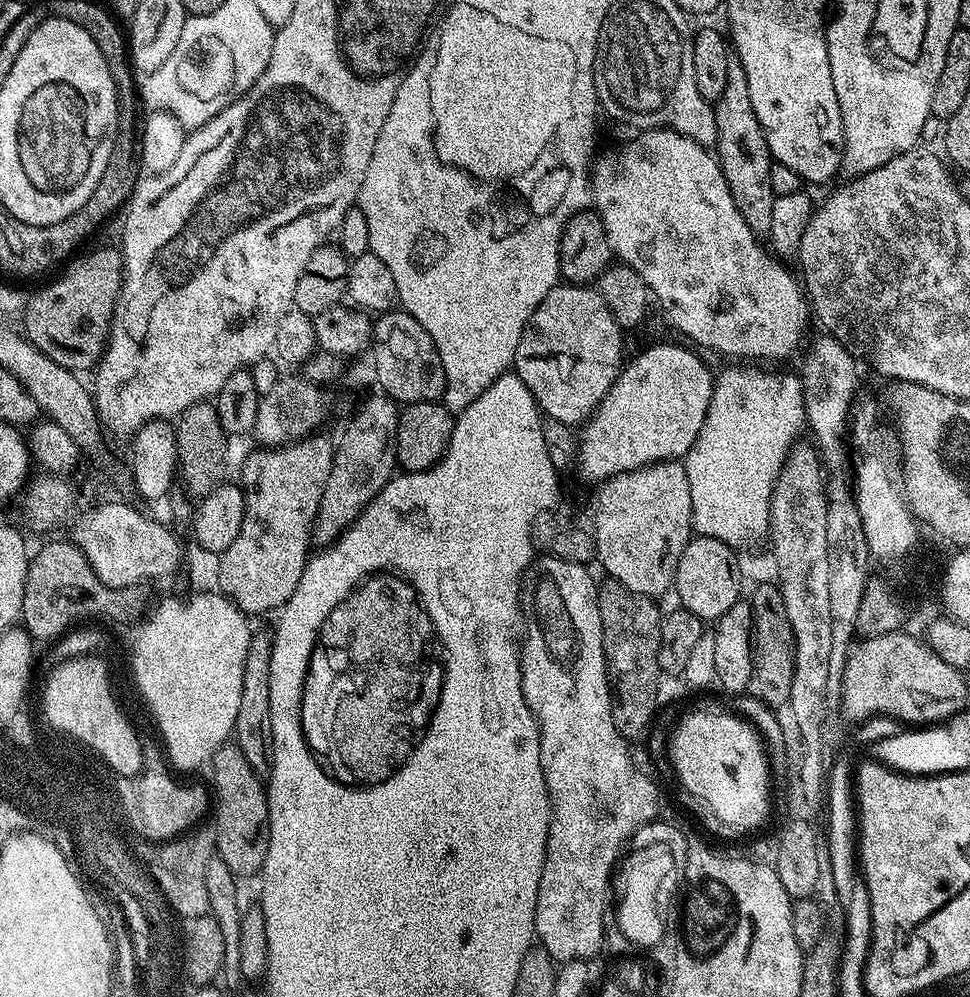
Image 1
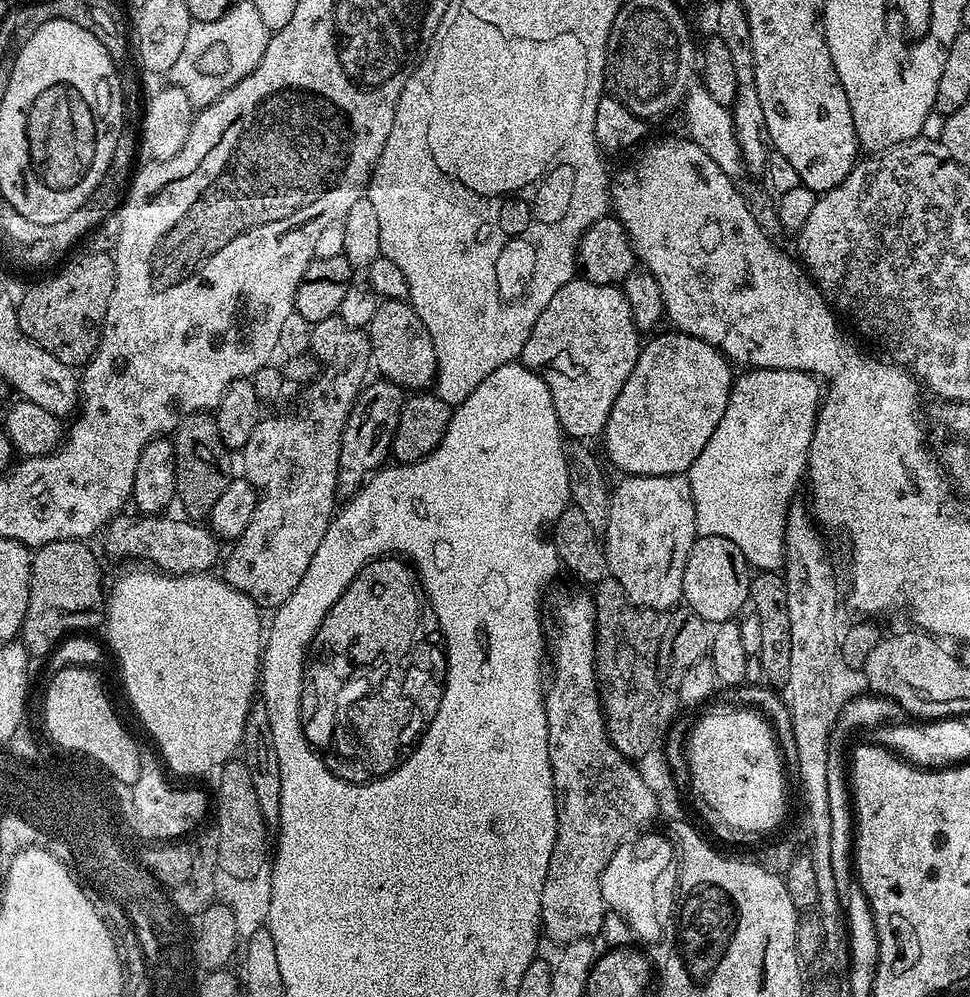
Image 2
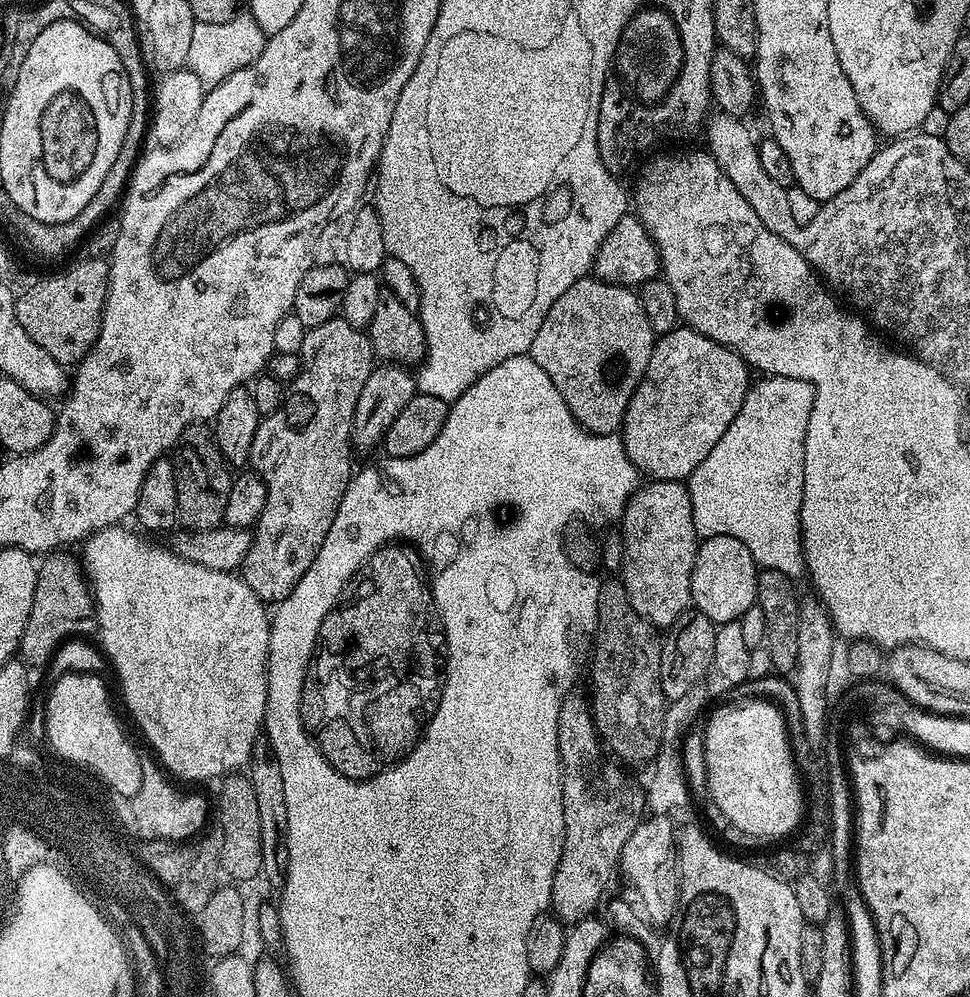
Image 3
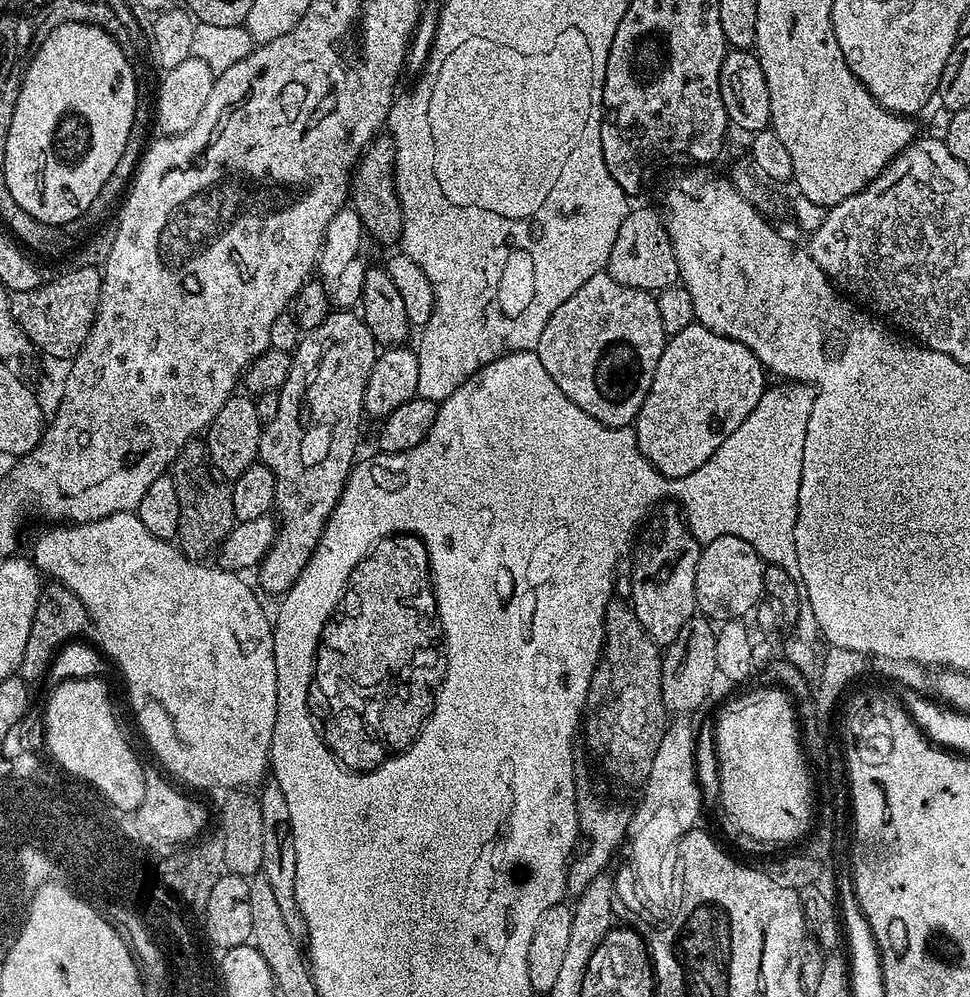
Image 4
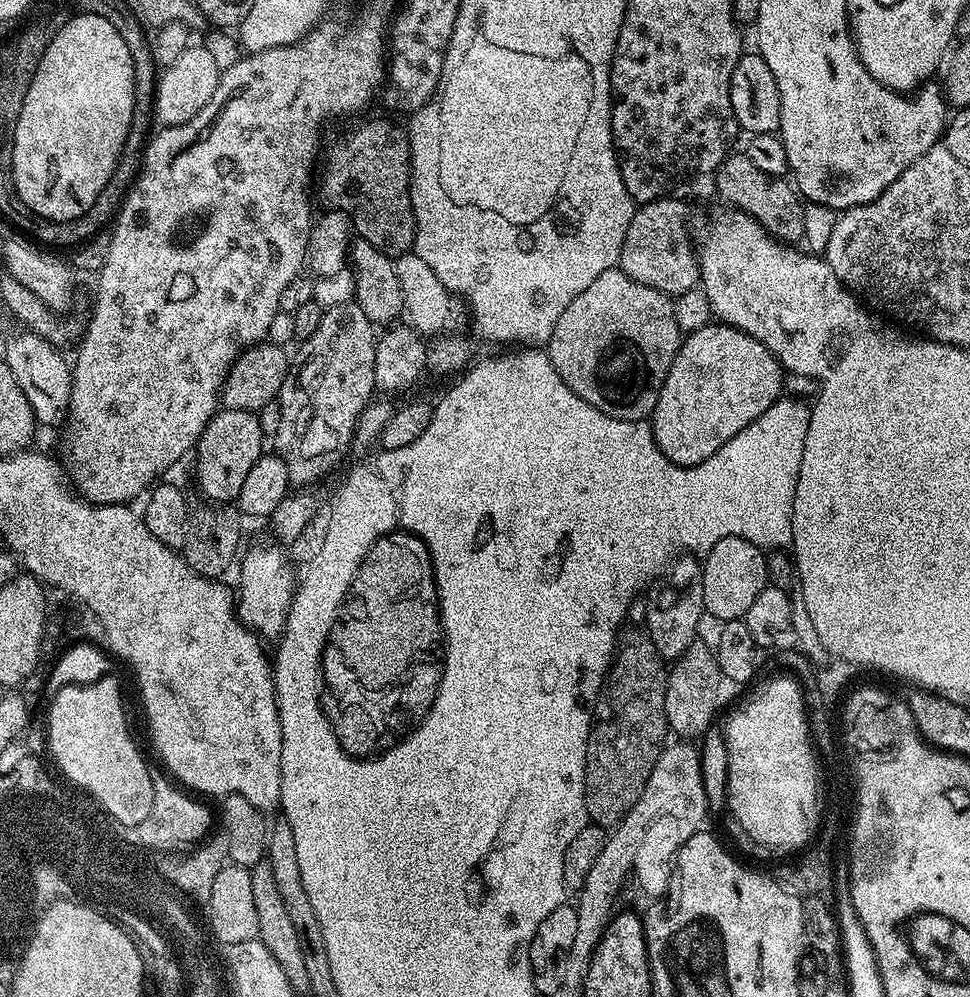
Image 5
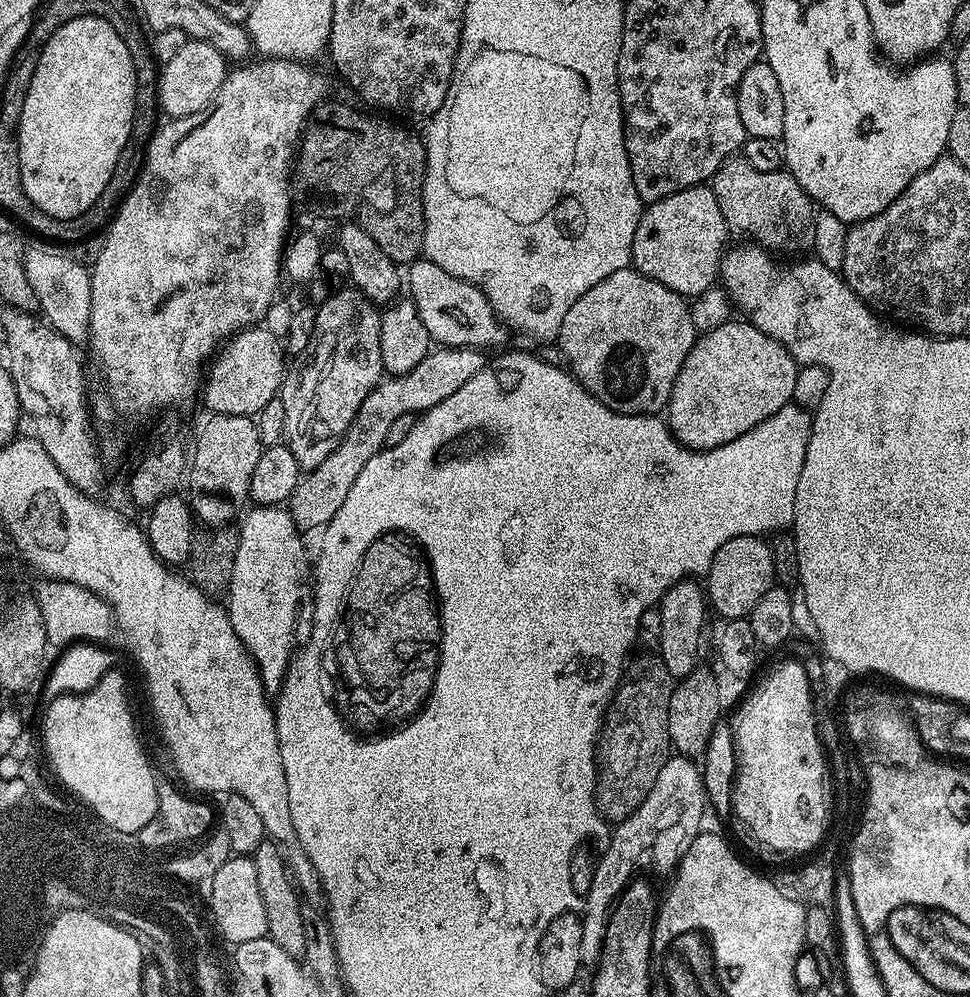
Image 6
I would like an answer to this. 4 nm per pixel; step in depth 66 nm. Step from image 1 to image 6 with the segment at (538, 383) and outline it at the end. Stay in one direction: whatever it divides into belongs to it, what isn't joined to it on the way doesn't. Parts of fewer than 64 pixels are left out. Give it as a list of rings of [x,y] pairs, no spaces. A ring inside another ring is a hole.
[[[629,266],[614,270],[610,278],[602,278],[598,286],[590,286],[574,306],[562,318],[562,330],[558,337],[560,355],[566,361],[576,380],[589,394],[598,398],[602,406],[622,414],[660,414],[668,407],[668,399],[674,390],[678,370],[696,344],[697,330],[692,321],[689,301],[678,295],[670,286],[646,278],[646,274],[637,272]]]

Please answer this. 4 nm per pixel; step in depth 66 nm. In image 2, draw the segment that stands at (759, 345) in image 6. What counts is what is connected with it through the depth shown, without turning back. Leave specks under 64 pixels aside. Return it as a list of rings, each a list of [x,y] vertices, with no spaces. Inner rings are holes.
[[[667,331],[661,336],[653,335],[653,340],[641,347],[638,362],[630,370],[630,378],[626,378],[626,386],[622,386],[622,394],[618,394],[602,433],[604,448],[620,474],[679,476],[687,473],[698,454],[702,454],[706,442],[710,442],[710,434],[714,434],[718,422],[722,422],[722,414],[726,414],[734,379],[728,357],[682,331]]]

